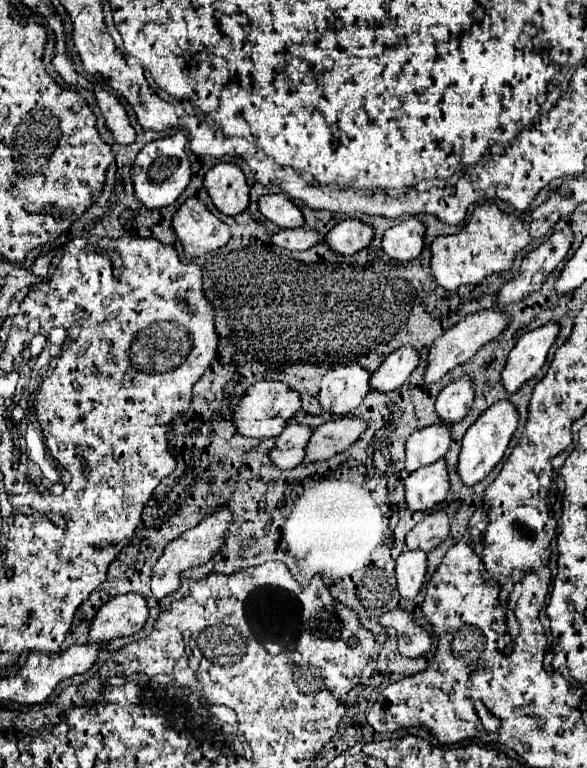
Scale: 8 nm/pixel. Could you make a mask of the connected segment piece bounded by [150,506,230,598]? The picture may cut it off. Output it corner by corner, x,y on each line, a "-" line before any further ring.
222,506
218,512
212,512
212,514
204,516
198,526
186,530
186,534
172,540
164,548
164,554
160,556
160,560
156,562
156,566
152,570
152,580
150,580
152,594
156,598
164,598
164,596
176,592
178,586
180,586
180,572
184,572
192,566
204,564
208,558
212,558
220,550
220,546
224,542
224,536
226,536
226,530
228,530
228,524
230,524
230,512
228,512
226,506

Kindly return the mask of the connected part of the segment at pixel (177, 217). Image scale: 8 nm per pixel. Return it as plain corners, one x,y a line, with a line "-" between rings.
188,198
172,218
172,228
188,258
202,256
230,240
230,228
218,220
198,198

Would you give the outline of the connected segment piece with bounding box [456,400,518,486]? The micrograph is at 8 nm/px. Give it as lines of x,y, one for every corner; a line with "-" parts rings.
496,402
494,406
490,406
490,410
482,412
482,416
466,430
464,438
462,438
462,448
460,448
460,458
458,458
458,478
464,486
474,486
480,480
484,480
490,470
500,462
500,458
504,456
504,450
508,448
508,442
514,434
518,426
518,414
516,408
510,402

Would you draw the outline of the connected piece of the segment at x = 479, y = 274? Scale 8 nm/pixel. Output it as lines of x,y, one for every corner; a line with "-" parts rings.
496,204
476,206
464,230
452,236
438,236
430,244
430,270
434,282
444,290
456,290
464,284
478,284
494,272
510,270
516,254
530,244
530,224
518,216
504,214

